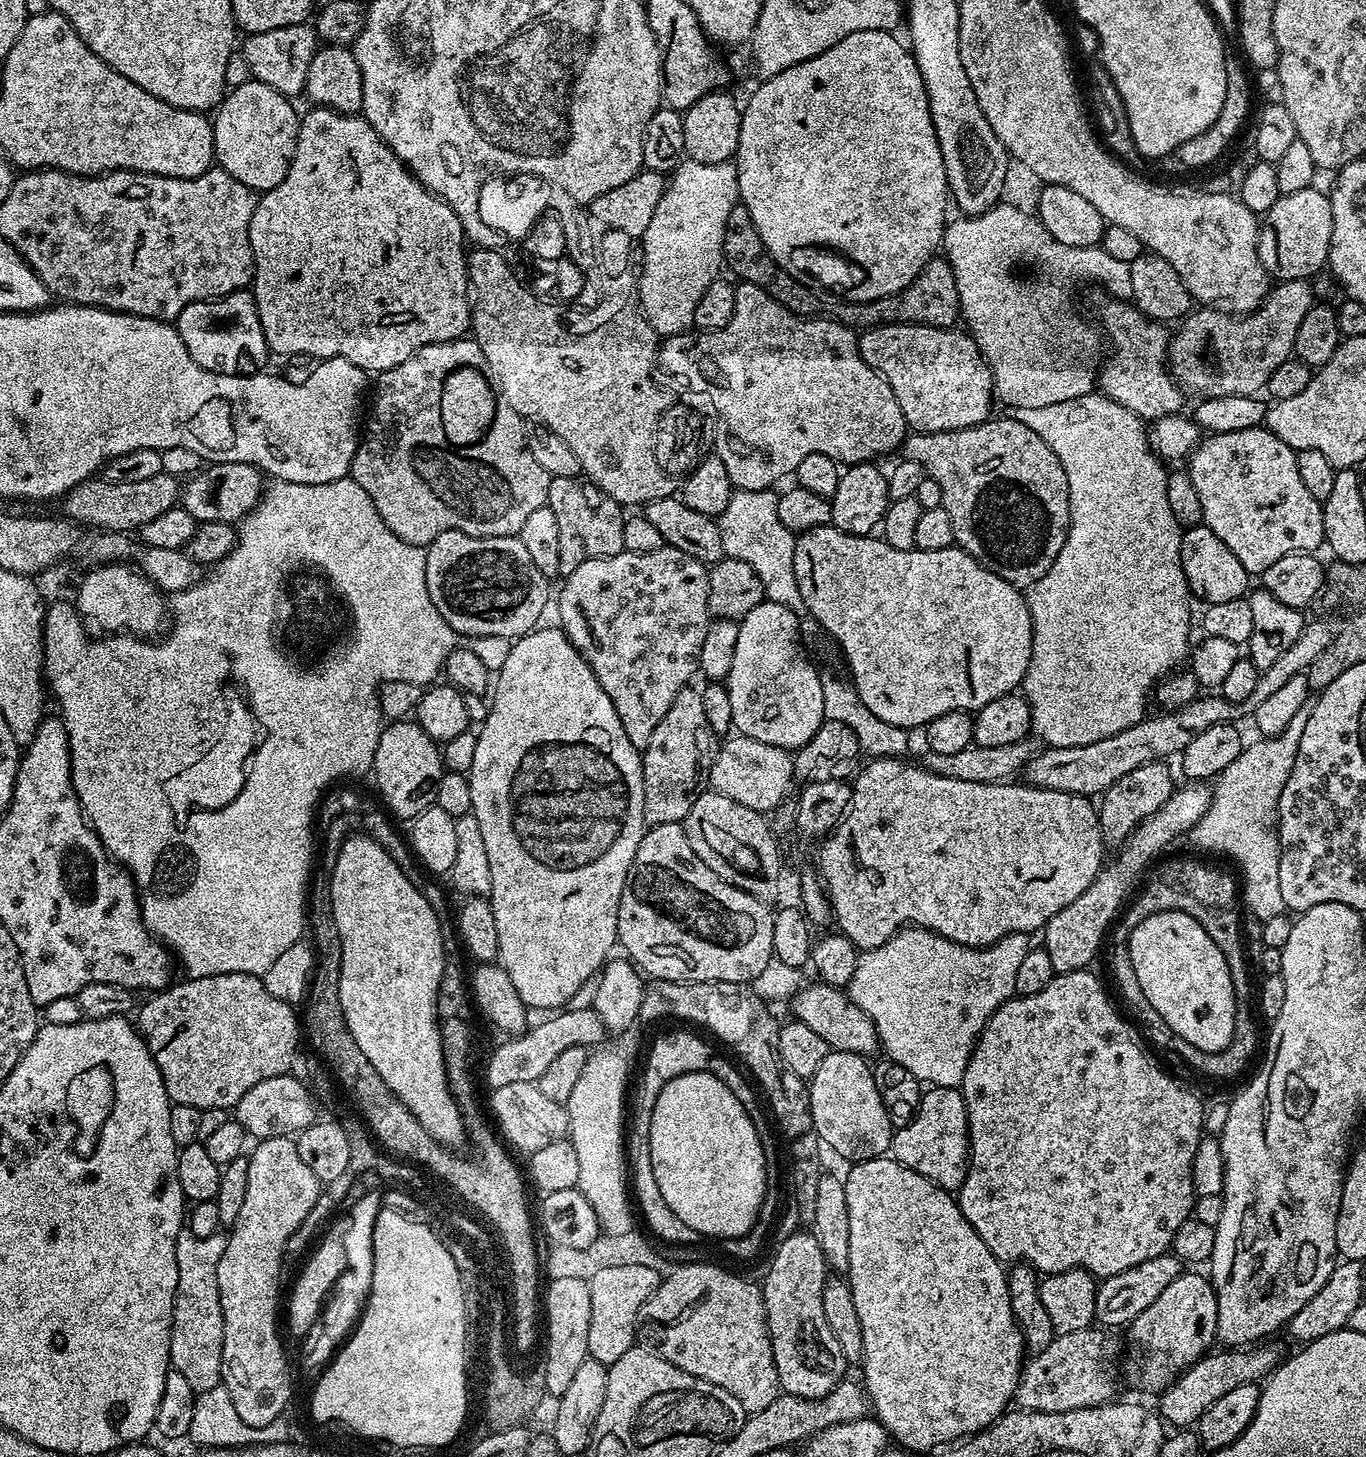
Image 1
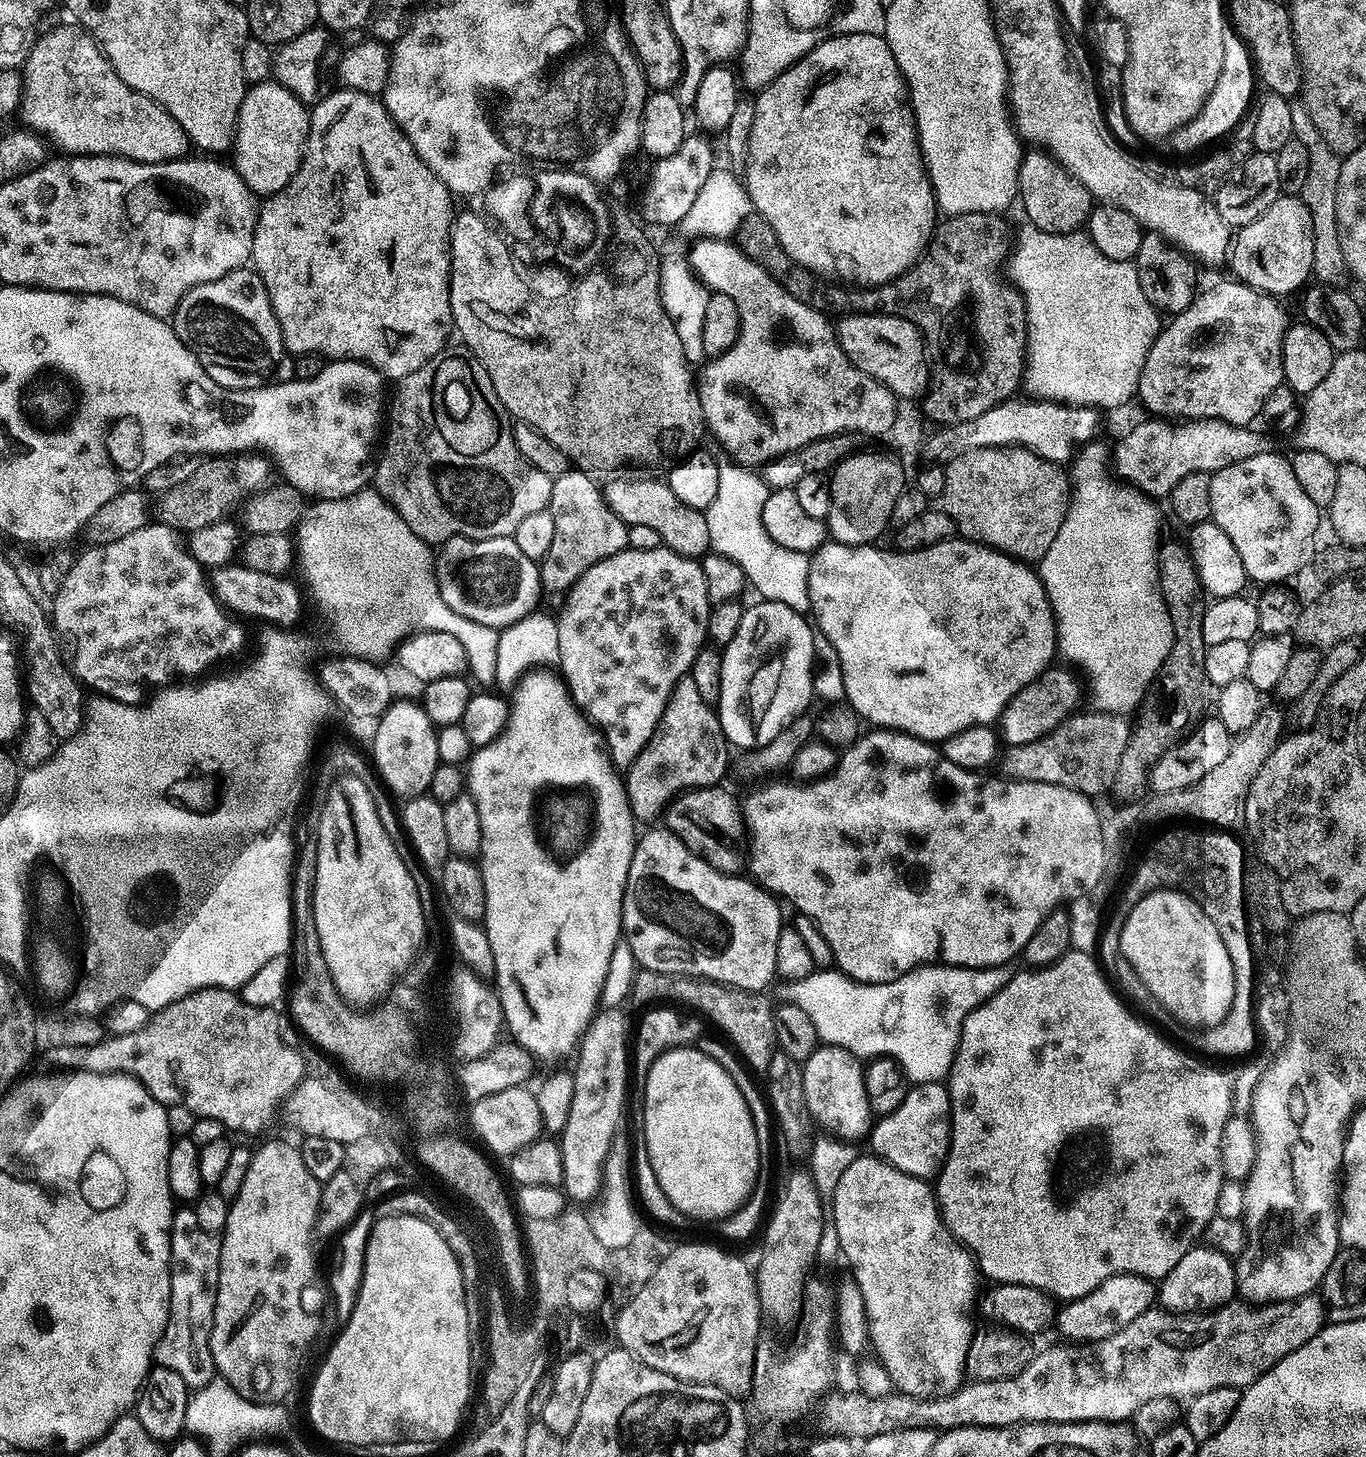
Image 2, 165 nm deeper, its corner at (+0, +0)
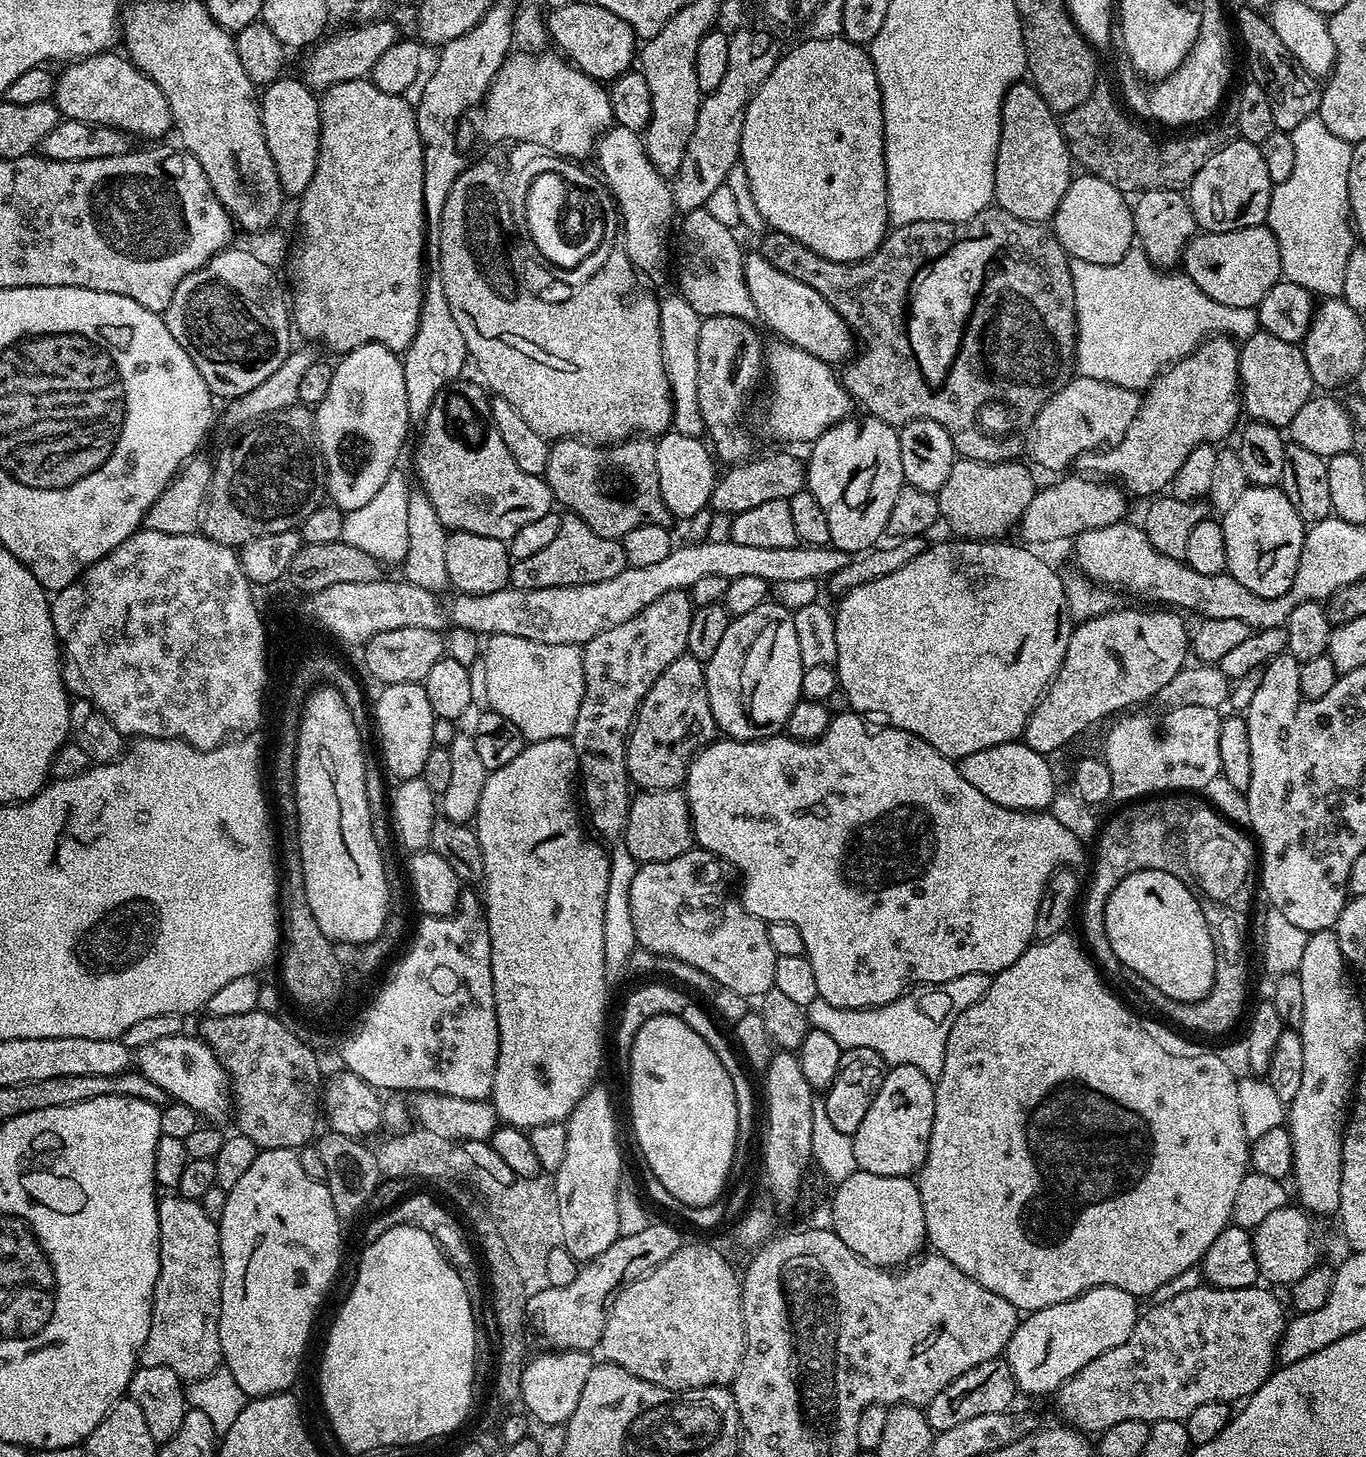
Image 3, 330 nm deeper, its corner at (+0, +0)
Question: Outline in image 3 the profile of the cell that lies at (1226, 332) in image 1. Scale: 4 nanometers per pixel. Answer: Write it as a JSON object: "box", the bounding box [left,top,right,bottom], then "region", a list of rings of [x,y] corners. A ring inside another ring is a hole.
{"box":[1074,334,1242,498],"region":[[[1221,334],[1205,340],[1178,363],[1169,364],[1143,393],[1138,414],[1134,422],[1130,422],[1124,437],[1117,444],[1078,457],[1074,468],[1077,473],[1092,478],[1111,478],[1123,485],[1133,497],[1152,498],[1171,485],[1178,470],[1182,470],[1182,462],[1186,462],[1190,450],[1203,444],[1215,445],[1216,440],[1222,439],[1232,427],[1237,427],[1236,419],[1239,416],[1242,416],[1240,349],[1237,341]]]}

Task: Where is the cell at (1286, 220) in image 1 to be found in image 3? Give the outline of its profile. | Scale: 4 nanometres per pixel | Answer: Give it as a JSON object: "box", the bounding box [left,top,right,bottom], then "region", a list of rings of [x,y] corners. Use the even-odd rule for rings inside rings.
{"box":[1182,226,1282,308],"region":[[[1267,226],[1243,228],[1233,232],[1201,231],[1184,247],[1182,272],[1191,278],[1198,290],[1202,290],[1202,294],[1214,298],[1214,302],[1222,302],[1222,306],[1256,308],[1264,295],[1282,278],[1279,250],[1275,235]]]}

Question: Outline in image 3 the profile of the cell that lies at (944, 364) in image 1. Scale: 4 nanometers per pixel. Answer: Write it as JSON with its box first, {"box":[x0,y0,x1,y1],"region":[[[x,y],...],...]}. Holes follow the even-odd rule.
{"box":[744,250,854,366],"region":[[[756,250],[749,251],[745,255],[744,277],[746,286],[750,290],[750,296],[754,298],[757,317],[761,321],[764,319],[769,330],[777,332],[780,335],[777,337],[783,343],[793,344],[795,348],[806,350],[806,354],[833,366],[847,361],[853,355],[854,333],[852,327],[844,321],[842,314],[838,314],[838,310],[834,310],[834,306],[830,306],[830,302],[826,302],[826,298],[822,298],[822,294],[818,294],[818,290],[806,286],[806,282],[798,282],[798,278],[790,278],[790,274],[782,274],[782,270],[770,266],[770,262],[766,262],[766,258]]]}

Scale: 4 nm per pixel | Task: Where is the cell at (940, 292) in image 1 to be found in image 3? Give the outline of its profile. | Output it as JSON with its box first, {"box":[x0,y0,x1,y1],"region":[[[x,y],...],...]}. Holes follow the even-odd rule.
{"box":[758,206,1076,464],"region":[[[999,206],[986,207],[968,220],[910,222],[889,231],[882,243],[865,260],[858,260],[855,264],[843,264],[830,258],[822,258],[822,254],[814,254],[810,246],[802,246],[802,242],[790,238],[790,234],[768,230],[763,233],[762,239],[764,241],[758,245],[758,251],[766,258],[766,262],[782,270],[782,274],[790,274],[790,278],[798,278],[798,282],[806,282],[806,286],[818,290],[818,294],[822,294],[822,298],[826,298],[826,302],[830,302],[830,306],[834,306],[834,310],[838,310],[838,314],[842,314],[844,321],[852,327],[855,339],[864,343],[864,356],[857,355],[851,362],[843,365],[845,368],[844,372],[842,371],[842,383],[852,395],[853,401],[859,407],[861,404],[867,415],[893,426],[903,426],[915,420],[938,422],[942,430],[950,434],[950,442],[957,457],[981,460],[987,464],[1013,459],[1012,444],[1008,438],[989,438],[982,431],[977,421],[980,408],[992,401],[1001,401],[1008,406],[1017,404],[1022,411],[1035,414],[1059,388],[1066,386],[1069,380],[1073,379],[1076,368],[1076,291],[1074,278],[1070,274],[1070,257],[1043,223],[1023,220]]]}

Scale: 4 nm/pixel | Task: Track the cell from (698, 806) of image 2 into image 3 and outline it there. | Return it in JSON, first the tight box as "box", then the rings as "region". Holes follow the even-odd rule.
{"box":[622,788,694,865],"region":[[[680,788],[644,790],[633,795],[622,843],[639,865],[666,862],[670,858],[678,858],[683,852],[689,852],[694,847],[694,837],[692,815],[688,813],[688,797]]]}

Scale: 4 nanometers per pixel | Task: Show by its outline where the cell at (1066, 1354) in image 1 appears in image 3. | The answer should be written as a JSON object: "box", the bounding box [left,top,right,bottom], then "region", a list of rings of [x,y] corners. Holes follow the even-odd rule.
{"box":[1054,1286,1286,1434],"region":[[[1197,1286],[1186,1290],[1182,1294],[1178,1294],[1169,1300],[1162,1300],[1153,1303],[1153,1308],[1148,1308],[1139,1313],[1136,1318],[1136,1325],[1130,1334],[1130,1338],[1126,1338],[1126,1342],[1122,1342],[1122,1346],[1114,1346],[1114,1350],[1106,1350],[1106,1354],[1098,1354],[1098,1358],[1094,1358],[1094,1362],[1089,1362],[1087,1366],[1082,1366],[1082,1370],[1078,1370],[1078,1374],[1074,1374],[1068,1379],[1061,1388],[1056,1389],[1054,1399],[1056,1399],[1056,1408],[1065,1416],[1067,1423],[1071,1427],[1085,1434],[1099,1434],[1107,1430],[1110,1426],[1114,1426],[1118,1422],[1126,1422],[1127,1420],[1187,1420],[1190,1414],[1194,1414],[1194,1410],[1198,1410],[1198,1406],[1206,1406],[1206,1402],[1225,1402],[1243,1401],[1258,1390],[1258,1386],[1262,1386],[1262,1382],[1266,1382],[1268,1377],[1272,1375],[1278,1364],[1278,1349],[1280,1340],[1284,1336],[1284,1326],[1286,1323],[1286,1315],[1284,1316],[1284,1308],[1280,1305],[1280,1300],[1267,1287],[1253,1286],[1251,1288],[1213,1288],[1211,1286]]]}

